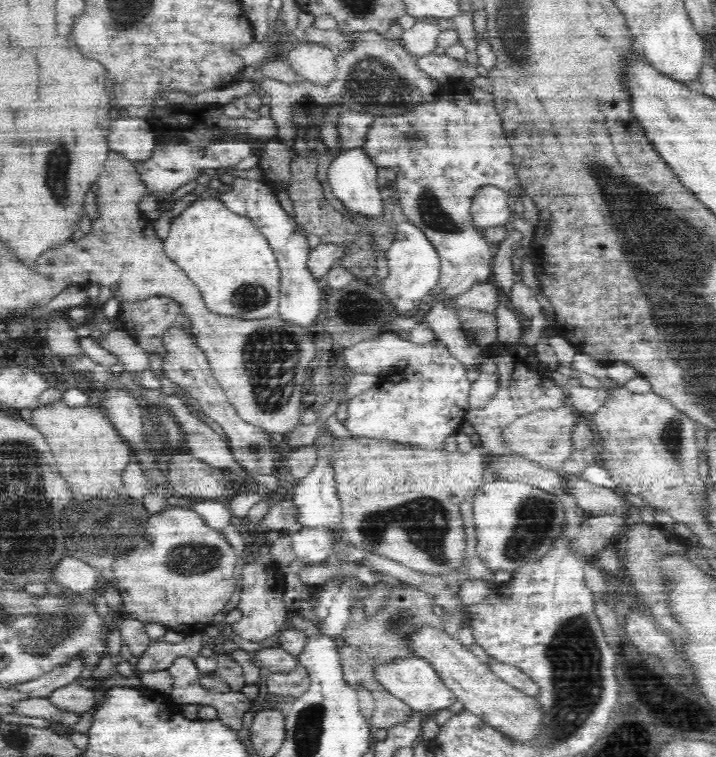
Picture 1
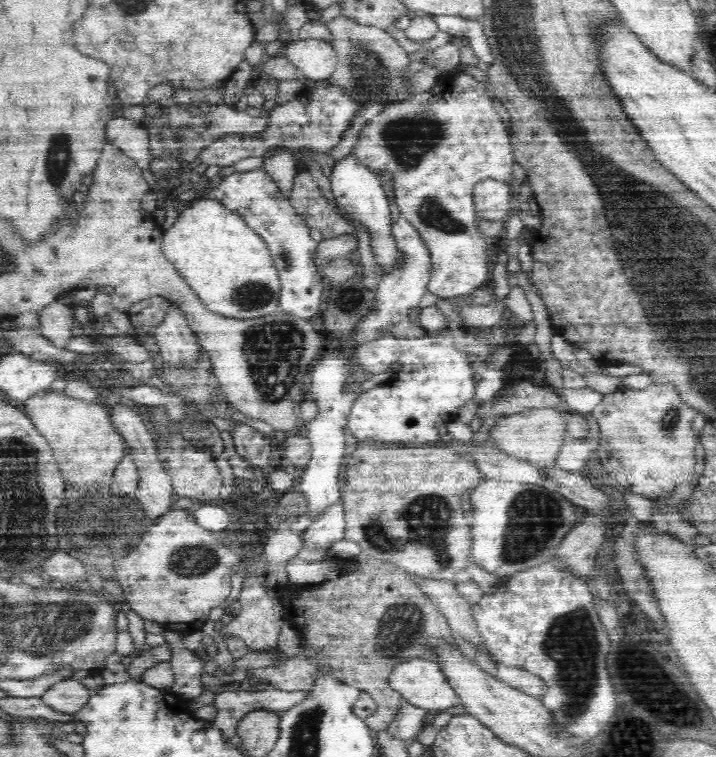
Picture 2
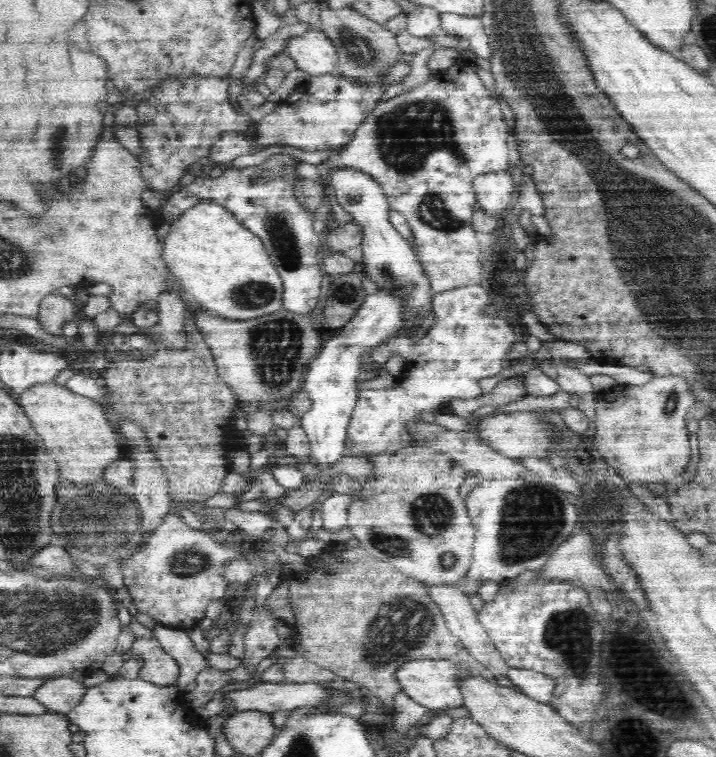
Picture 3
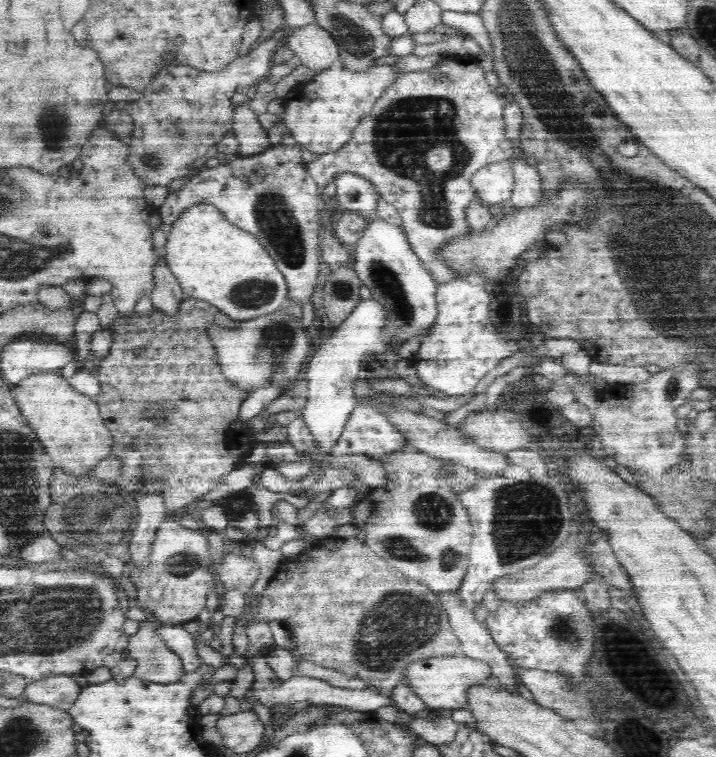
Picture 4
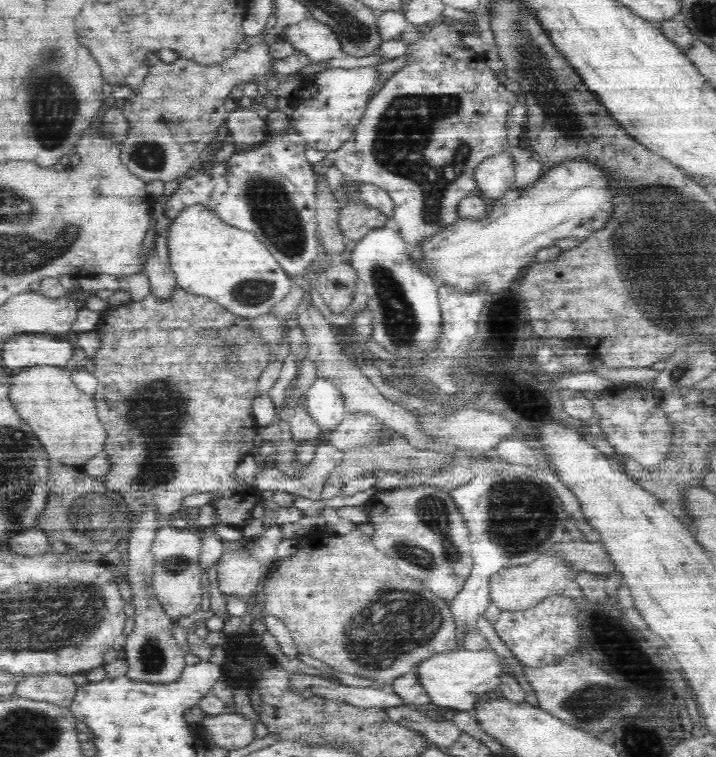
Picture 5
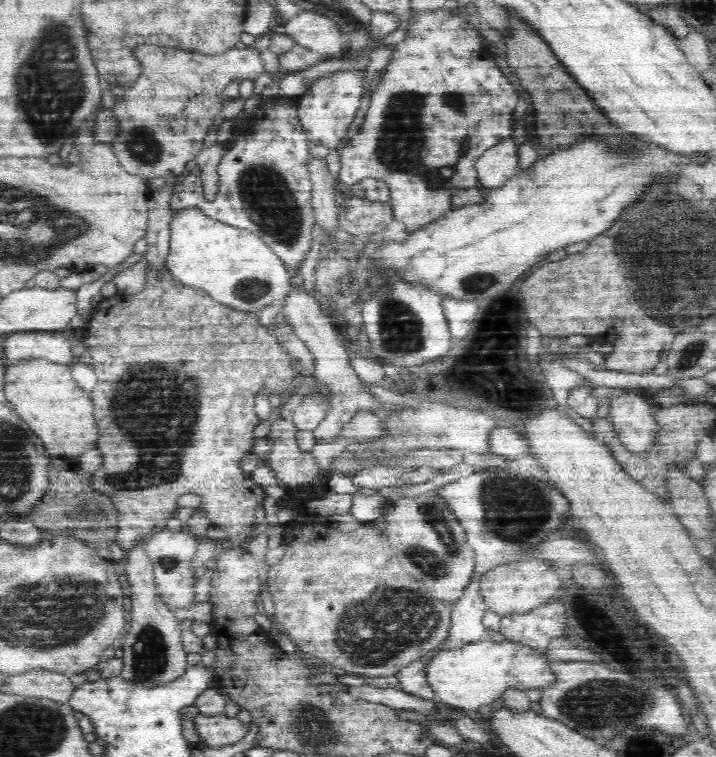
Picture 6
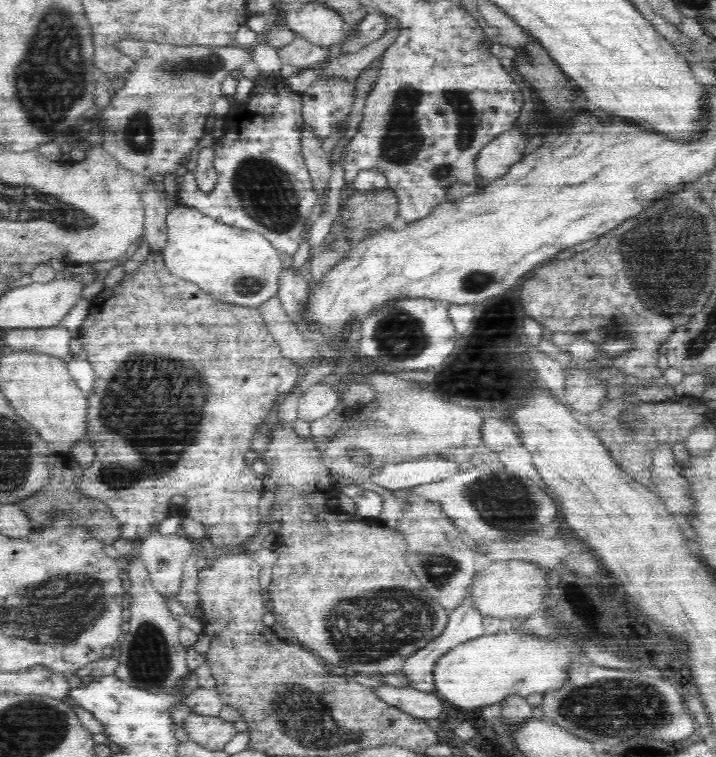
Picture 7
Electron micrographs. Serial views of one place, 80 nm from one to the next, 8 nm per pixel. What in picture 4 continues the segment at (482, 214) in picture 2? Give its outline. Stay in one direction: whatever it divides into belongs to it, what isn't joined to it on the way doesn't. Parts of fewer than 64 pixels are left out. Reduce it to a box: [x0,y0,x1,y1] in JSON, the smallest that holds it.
[472,158,514,209]

